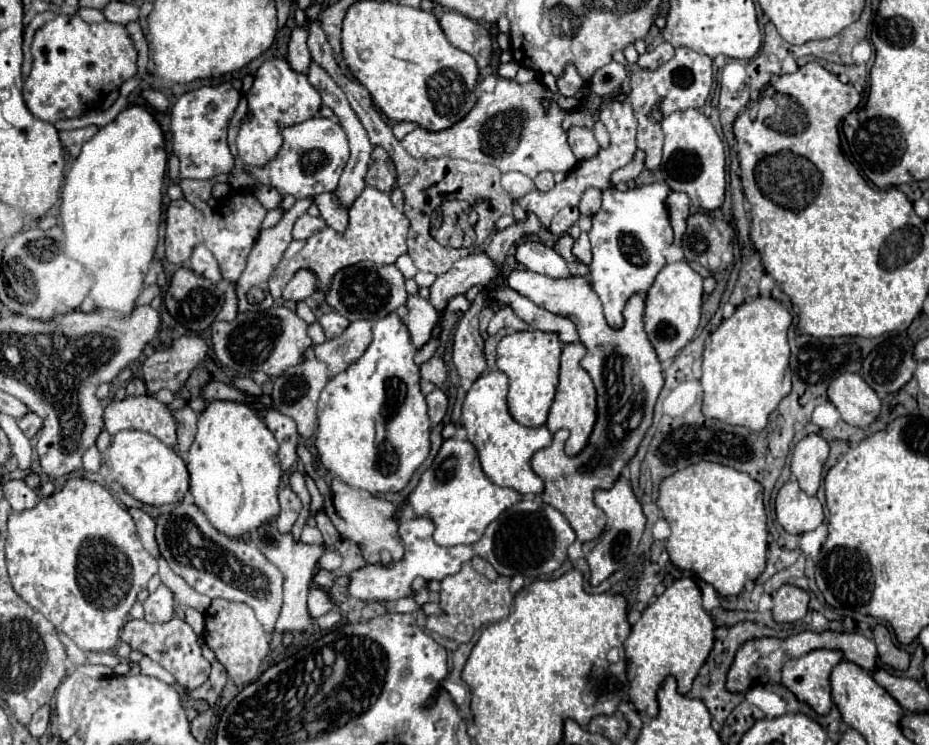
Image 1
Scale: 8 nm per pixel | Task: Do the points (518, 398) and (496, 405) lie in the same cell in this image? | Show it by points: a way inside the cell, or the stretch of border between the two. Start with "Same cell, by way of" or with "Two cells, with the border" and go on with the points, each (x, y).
Two cells, with the border (494, 368), (502, 371), (508, 377), (509, 388), (506, 400), (509, 413), (511, 413), (513, 419), (525, 427), (535, 428), (546, 425)

